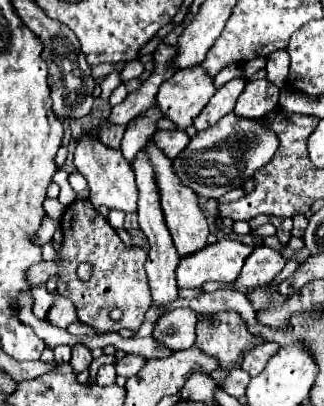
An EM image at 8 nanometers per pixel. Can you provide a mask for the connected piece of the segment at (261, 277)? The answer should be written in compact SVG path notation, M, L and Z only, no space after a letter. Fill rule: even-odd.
M255 247L253 253L247 257L247 263L241 269L241 277L239 281L231 284L223 284L219 282L209 282L201 285L201 289L205 293L209 293L223 288L247 289L247 287L261 287L267 285L275 279L275 275L283 269L285 259L279 251L271 249L271 247Z

